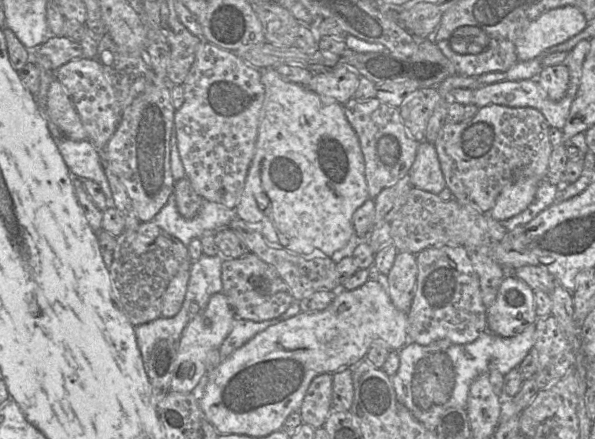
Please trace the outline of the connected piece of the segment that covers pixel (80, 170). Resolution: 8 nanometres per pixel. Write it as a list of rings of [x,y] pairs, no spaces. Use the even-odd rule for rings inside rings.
[[[56,139],[56,145],[74,178],[92,180],[102,189],[108,206],[112,205],[112,192],[102,166],[100,151],[88,140]]]

